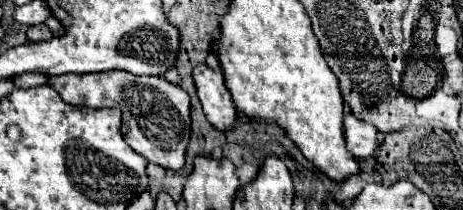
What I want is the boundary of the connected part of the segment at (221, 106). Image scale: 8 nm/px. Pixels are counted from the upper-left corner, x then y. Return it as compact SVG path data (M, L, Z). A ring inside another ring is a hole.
M197 64L197 68L193 68L193 82L207 120L219 130L231 128L235 120L235 106L229 90L225 88L223 74L205 64Z

